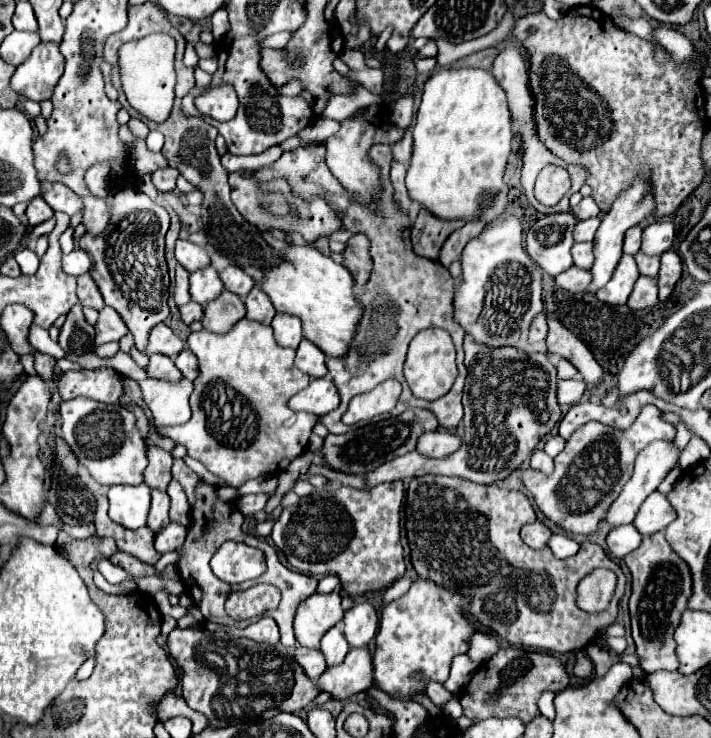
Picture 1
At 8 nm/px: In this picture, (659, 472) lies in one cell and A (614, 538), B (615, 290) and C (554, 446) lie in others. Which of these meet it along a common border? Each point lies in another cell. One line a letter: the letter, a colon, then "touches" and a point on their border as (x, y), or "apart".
A: touches (623, 525)
B: apart
C: apart

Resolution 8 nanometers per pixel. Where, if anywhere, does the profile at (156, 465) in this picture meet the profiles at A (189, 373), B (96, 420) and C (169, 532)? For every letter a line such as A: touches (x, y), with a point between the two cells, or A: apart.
A: apart
B: touches (148, 462)
C: apart

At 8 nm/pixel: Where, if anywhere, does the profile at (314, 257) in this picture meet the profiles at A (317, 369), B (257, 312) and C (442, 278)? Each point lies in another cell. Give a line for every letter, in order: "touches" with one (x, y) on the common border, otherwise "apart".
A: touches (316, 346)
B: touches (270, 300)
C: touches (357, 328)

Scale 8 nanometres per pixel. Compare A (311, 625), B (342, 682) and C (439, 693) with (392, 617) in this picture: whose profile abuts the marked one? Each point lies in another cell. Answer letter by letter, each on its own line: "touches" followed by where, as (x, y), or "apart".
A: apart
B: touches (372, 670)
C: touches (434, 682)

